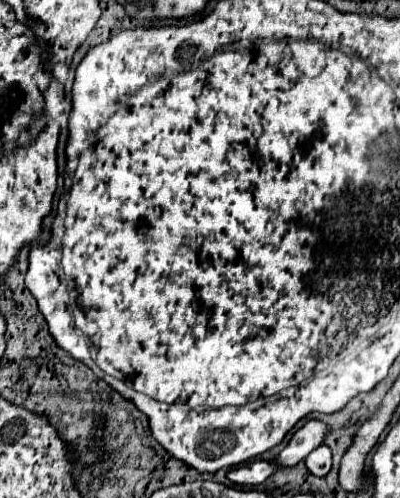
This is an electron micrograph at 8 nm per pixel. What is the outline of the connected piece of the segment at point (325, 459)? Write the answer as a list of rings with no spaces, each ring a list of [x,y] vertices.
[[[320,445],[306,457],[306,467],[316,477],[326,477],[332,467],[332,451],[328,445]]]

